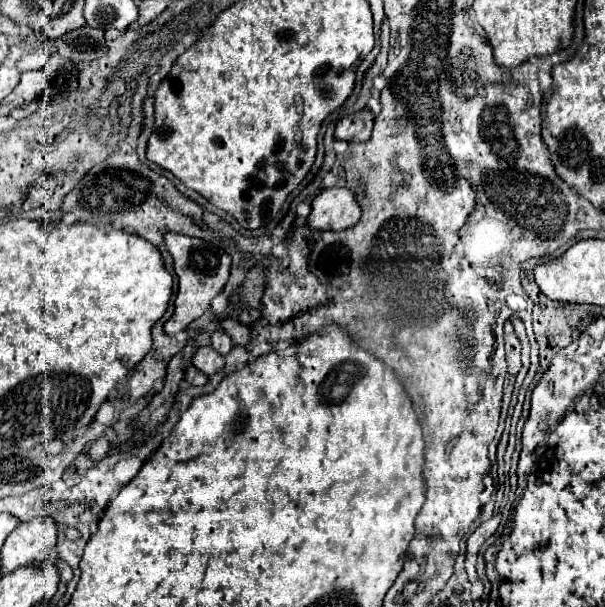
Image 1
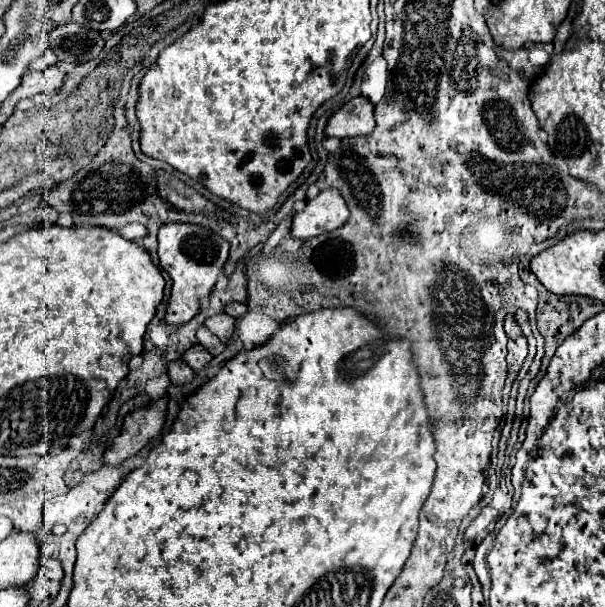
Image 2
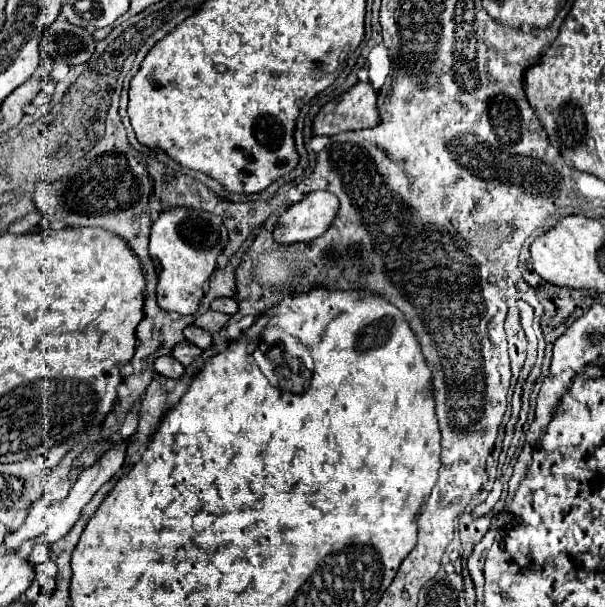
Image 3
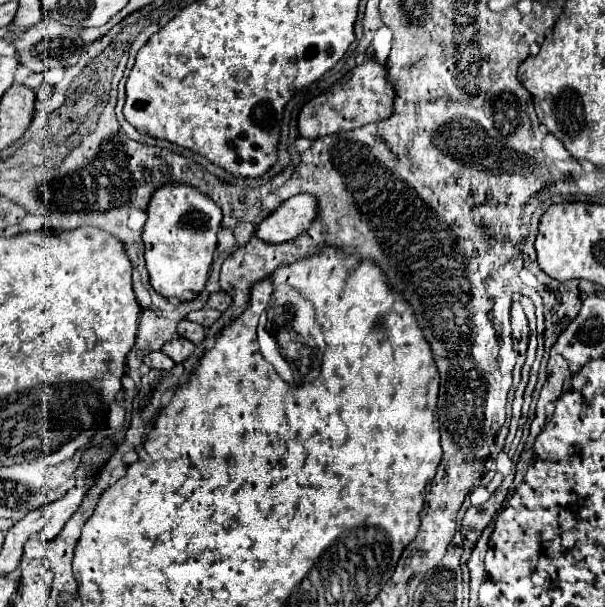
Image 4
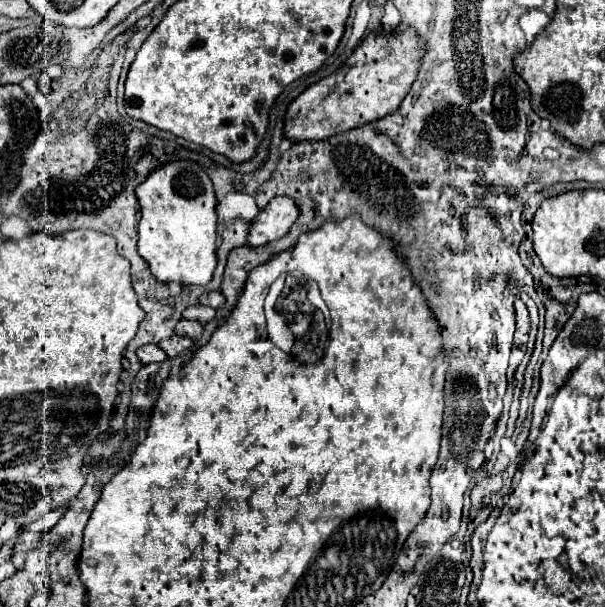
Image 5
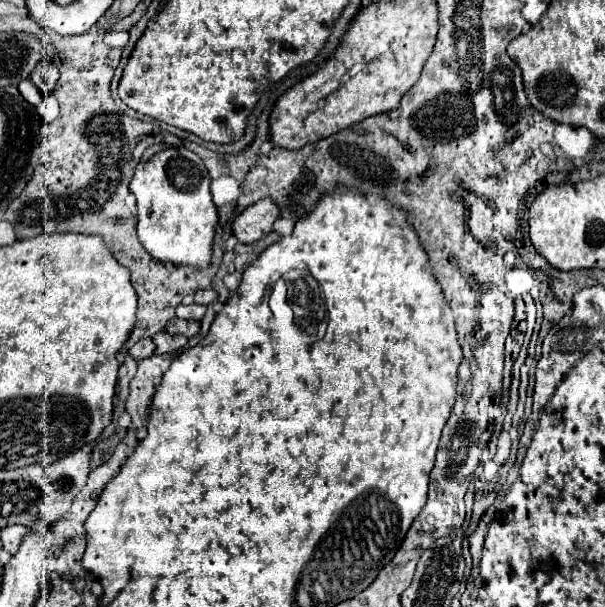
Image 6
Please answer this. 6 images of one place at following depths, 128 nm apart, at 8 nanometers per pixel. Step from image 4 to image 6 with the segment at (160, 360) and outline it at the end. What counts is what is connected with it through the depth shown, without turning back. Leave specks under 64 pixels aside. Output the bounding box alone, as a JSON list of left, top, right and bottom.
[128,338,154,360]

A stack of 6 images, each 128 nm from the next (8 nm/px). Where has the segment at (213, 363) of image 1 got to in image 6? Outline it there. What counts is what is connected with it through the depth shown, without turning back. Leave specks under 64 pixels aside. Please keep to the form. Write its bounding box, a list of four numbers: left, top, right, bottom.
[152,332,188,354]

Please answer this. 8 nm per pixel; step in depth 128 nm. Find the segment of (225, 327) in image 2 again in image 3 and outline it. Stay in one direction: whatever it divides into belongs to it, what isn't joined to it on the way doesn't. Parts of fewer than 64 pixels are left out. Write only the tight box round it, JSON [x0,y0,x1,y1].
[194,310,230,332]

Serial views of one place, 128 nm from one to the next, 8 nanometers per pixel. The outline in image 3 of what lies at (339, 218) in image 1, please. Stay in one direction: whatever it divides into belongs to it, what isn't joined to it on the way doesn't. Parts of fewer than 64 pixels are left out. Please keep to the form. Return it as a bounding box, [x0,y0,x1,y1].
[274,192,338,244]

